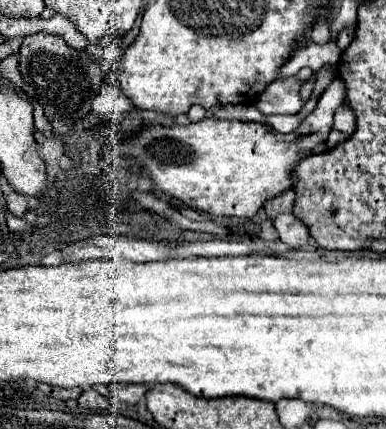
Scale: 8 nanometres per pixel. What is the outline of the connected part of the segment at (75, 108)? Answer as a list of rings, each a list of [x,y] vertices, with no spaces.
[[[35,33],[23,39],[19,47],[19,71],[23,81],[35,89],[35,97],[43,105],[45,117],[49,121],[61,121],[69,127],[91,111],[91,101],[97,97],[105,79],[93,57],[85,51],[71,49],[63,37],[49,33]]]

